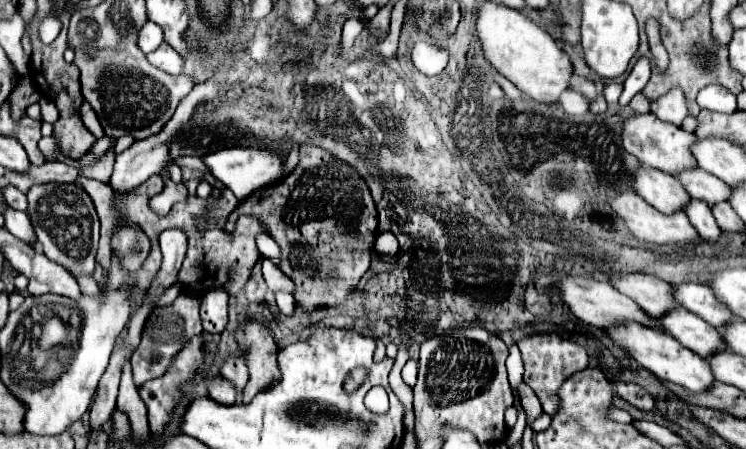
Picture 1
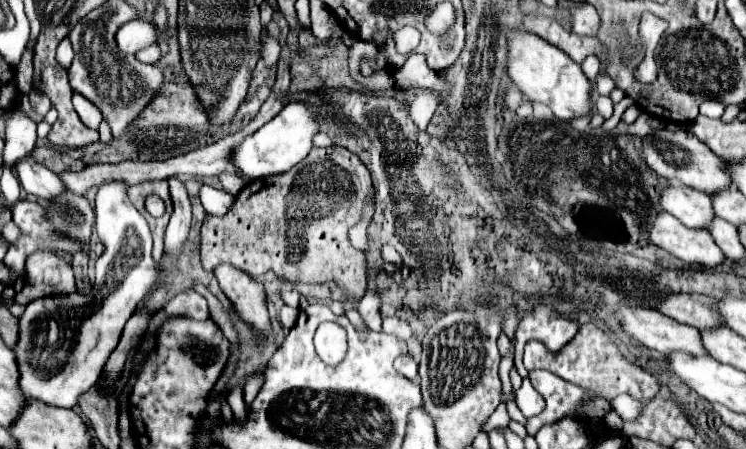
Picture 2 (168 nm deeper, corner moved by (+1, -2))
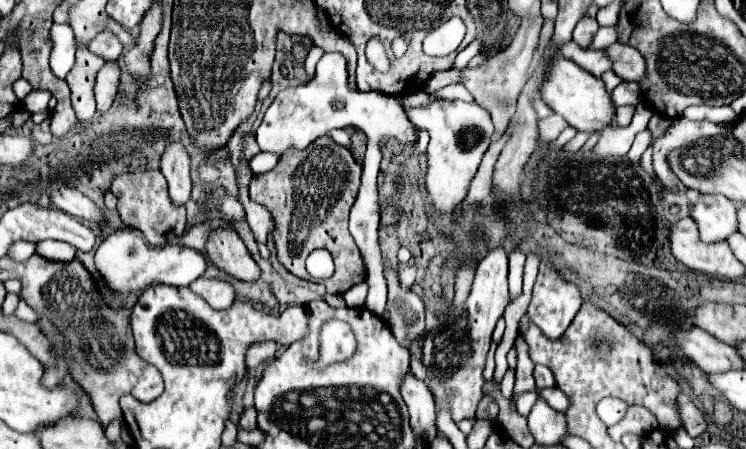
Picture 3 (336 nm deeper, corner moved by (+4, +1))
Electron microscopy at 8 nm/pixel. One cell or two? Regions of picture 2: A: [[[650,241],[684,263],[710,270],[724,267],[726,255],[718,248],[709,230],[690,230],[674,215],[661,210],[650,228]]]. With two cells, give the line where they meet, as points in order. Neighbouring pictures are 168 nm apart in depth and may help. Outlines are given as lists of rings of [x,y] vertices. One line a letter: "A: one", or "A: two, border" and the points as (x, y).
A: one

